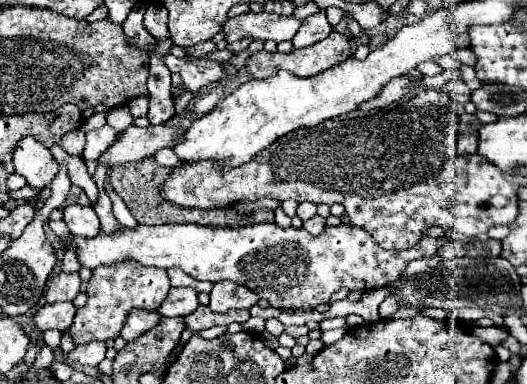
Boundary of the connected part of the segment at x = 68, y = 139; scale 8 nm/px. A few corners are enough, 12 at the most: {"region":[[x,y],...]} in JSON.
{"region":[[68,131],[60,147],[68,155],[80,155],[84,131]]}

